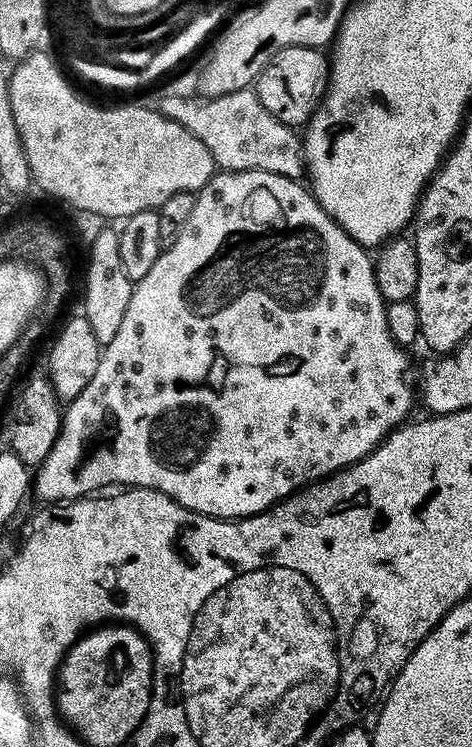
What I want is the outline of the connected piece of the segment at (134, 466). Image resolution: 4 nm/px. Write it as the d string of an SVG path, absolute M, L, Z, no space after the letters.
M224 170L224 171L221 171L221 172L220 172L220 173L219 173L219 174L217 174L217 176L216 176L216 177L215 177L215 178L213 178L213 180L211 180L211 182L210 182L210 183L208 183L208 185L207 185L207 186L206 186L206 187L204 187L204 188L203 188L203 190L201 190L201 191L200 191L200 193L199 193L199 194L198 194L198 195L197 195L197 197L196 197L196 209L195 209L195 210L194 210L194 212L193 212L193 214L192 214L192 216L191 216L191 217L190 217L190 219L189 219L189 220L188 220L188 222L187 222L187 224L185 224L185 225L183 225L183 227L181 227L181 228L180 228L180 229L179 229L179 232L180 232L180 237L178 237L178 238L177 238L177 240L176 240L176 241L174 241L174 242L173 242L173 244L172 244L172 241L171 241L171 243L169 243L169 244L168 244L168 245L167 245L167 247L165 247L165 249L164 249L164 251L163 251L163 252L161 252L161 254L160 254L160 257L159 257L159 258L158 258L158 262L154 262L154 270L150 270L150 274L146 274L146 278L142 278L142 279L141 279L141 280L140 280L140 281L138 281L138 283L137 283L137 284L136 284L136 285L135 285L135 287L133 287L133 290L132 290L132 301L131 301L131 302L130 302L130 310L128 310L128 311L127 311L127 312L126 312L126 318L124 318L124 319L123 319L123 320L122 320L122 326L121 326L121 327L120 327L120 329L119 329L119 330L118 330L118 334L117 334L117 335L116 335L116 336L114 336L114 337L111 337L111 339L109 339L109 340L108 340L108 341L107 341L107 344L106 344L106 347L105 347L105 348L104 348L104 349L103 349L103 352L102 352L102 355L101 355L101 357L100 357L100 365L99 365L99 366L98 366L98 374L94 374L94 378L93 378L93 379L92 379L92 381L91 381L91 382L90 382L90 386L86 386L86 390L82 390L82 394L81 394L81 395L80 395L80 396L79 396L79 398L78 398L78 399L76 399L76 400L73 400L73 401L71 401L71 404L70 404L70 405L69 405L69 406L68 406L68 407L67 407L67 410L66 410L66 413L65 413L65 416L64 416L64 428L63 428L63 430L61 430L61 431L60 431L60 437L59 437L59 438L58 438L58 442L57 442L57 443L56 443L56 445L55 445L55 446L54 446L54 450L50 450L50 454L49 454L49 455L48 455L48 457L46 457L46 459L44 459L44 462L43 462L43 464L41 464L41 465L39 465L39 468L38 468L38 471L37 471L37 472L36 472L36 473L35 473L35 476L34 476L34 496L35 496L35 499L37 499L37 498L38 498L38 499L40 499L40 500L44 500L44 501L40 501L40 502L67 502L67 501L70 501L70 500L79 500L79 499L81 499L81 498L88 498L88 497L91 497L91 496L92 496L92 495L93 495L93 494L96 494L96 493L99 493L99 492L100 492L100 491L101 491L101 490L104 490L104 489L100 489L100 490L99 490L99 488L104 488L104 487L106 487L106 486L107 486L107 484L124 484L124 485L120 485L120 486L127 486L127 487L128 487L128 488L129 488L129 489L133 489L133 488L154 488L154 489L156 489L156 491L158 491L158 492L166 492L166 493L168 493L168 495L169 495L169 496L171 496L171 497L172 497L172 499L174 499L174 500L176 500L176 501L178 501L178 503L180 503L180 504L183 504L183 505L184 505L184 507L185 507L185 508L191 508L191 509L192 509L192 511L193 511L193 512L202 512L202 513L205 513L205 514L207 514L207 515L209 515L209 516L215 516L215 517L217 517L217 518L219 518L219 519L222 519L222 520L235 520L235 521L237 521L237 520L243 520L243 519L245 519L245 518L247 518L247 517L249 517L249 516L261 516L261 515L262 515L262 513L264 513L264 512L267 512L267 511L269 511L269 510L271 510L271 509L273 509L273 508L275 508L275 507L276 507L276 505L277 505L277 504L279 504L279 503L281 503L281 502L283 502L283 501L285 501L285 500L287 500L287 499L288 499L288 497L290 497L290 496L294 496L294 495L296 495L296 493L298 493L298 492L302 492L302 491L304 491L304 489L305 489L305 488L307 488L307 487L309 487L309 486L311 486L311 485L314 485L314 484L319 484L319 483L320 483L320 481L322 481L322 480L327 480L327 479L328 479L328 477L330 477L330 476L334 476L334 475L336 475L336 473L338 473L338 472L343 472L343 471L344 471L344 469L345 469L345 468L351 468L351 467L352 467L352 465L353 465L353 464L356 464L356 463L357 463L357 462L358 462L358 461L360 461L360 460L364 460L364 459L365 459L365 458L366 458L366 457L368 457L368 455L370 455L370 453L371 453L371 452L372 452L372 451L374 451L374 450L375 450L375 448L379 448L379 447L380 447L380 445L381 445L381 444L383 444L383 443L384 443L384 441L385 441L385 440L387 440L387 439L388 439L388 437L389 437L389 436L391 436L391 435L392 435L392 433L393 433L393 432L395 432L395 431L396 431L396 429L397 429L397 428L399 428L399 427L401 427L401 426L403 426L403 425L405 425L405 424L407 424L407 423L409 423L409 420L410 420L410 417L411 417L411 416L408 416L408 415L410 415L410 414L411 414L411 412L412 412L412 407L414 407L414 406L415 406L415 404L418 404L418 376L417 376L417 373L416 373L416 376L415 376L415 374L414 374L414 373L412 373L412 360L411 360L411 358L410 358L410 357L408 357L408 356L407 356L407 354L406 354L406 353L404 353L404 352L403 352L403 350L402 350L402 349L400 349L400 344L401 344L401 341L400 341L400 340L399 340L399 339L397 339L397 337L395 337L395 336L393 336L393 334L392 334L392 330L391 330L391 326L390 326L390 322L389 322L389 321L388 321L388 309L389 309L389 307L390 307L390 305L389 305L389 303L388 303L388 301L387 301L387 300L385 300L385 299L384 299L384 294L383 294L383 292L382 292L382 290L381 290L381 289L380 289L380 283L379 283L379 282L378 282L378 278L377 278L377 277L376 277L376 266L375 266L375 263L374 263L374 260L373 260L373 257L371 257L371 258L370 258L370 257L368 257L368 256L371 256L371 255L370 255L370 252L369 252L369 249L367 249L367 248L365 248L365 247L364 247L364 245L363 245L363 244L362 244L362 243L361 243L361 242L360 242L360 241L358 241L358 240L356 240L356 239L355 239L355 237L354 237L354 236L353 236L353 234L352 234L352 233L351 233L351 232L348 232L348 231L347 231L347 229L346 229L346 228L345 228L345 226L344 226L344 224L342 224L342 223L341 223L341 222L339 222L339 221L338 221L338 220L337 220L337 219L336 219L336 217L335 217L335 216L333 216L333 215L332 215L332 214L331 214L331 212L329 212L329 211L328 211L328 209L327 209L327 208L325 208L325 207L324 207L324 205L323 205L323 204L321 204L321 202L320 202L320 200L318 200L318 199L317 199L317 198L316 198L316 196L315 196L315 195L313 195L313 193L312 193L312 192L311 192L311 191L309 191L309 189L308 189L308 192L307 192L307 190L306 190L306 189L304 189L304 188L303 188L303 186L302 186L302 185L300 185L300 184L299 184L299 183L300 183L300 182L301 182L301 181L300 181L300 180L299 180L299 179L296 179L296 178L293 178L293 177L290 177L290 176L279 176L279 175L278 175L278 174L277 174L277 172L237 172L237 171L235 171L235 170Z

